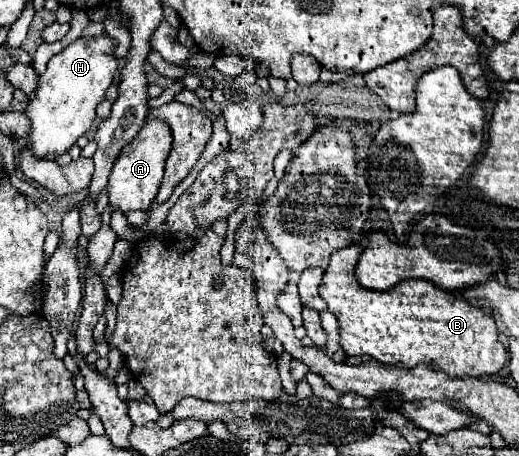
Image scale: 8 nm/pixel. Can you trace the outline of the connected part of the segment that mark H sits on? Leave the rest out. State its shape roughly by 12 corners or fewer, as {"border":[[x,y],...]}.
{"border":[[107,33],[49,61],[25,145],[55,159],[89,131],[121,69]]}

